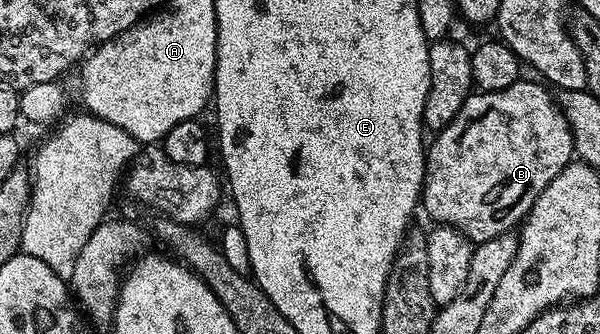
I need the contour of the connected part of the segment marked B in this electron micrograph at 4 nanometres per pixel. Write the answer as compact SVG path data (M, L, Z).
M518 79L515 83L511 83L511 87L494 93L470 92L469 98L463 103L463 107L459 107L459 115L455 115L455 119L451 119L449 126L434 136L437 138L434 139L433 145L431 141L425 155L425 184L421 190L423 209L426 209L434 217L432 220L436 224L455 227L463 236L468 237L474 243L490 241L499 235L516 230L528 217L529 208L535 203L535 199L541 194L543 187L547 187L547 183L551 183L551 179L555 179L555 175L559 175L559 171L563 171L575 157L573 136L569 130L565 114L562 113L561 106L557 104L554 94L552 92L549 94L548 91L550 92L550 90L540 80L525 80Z

